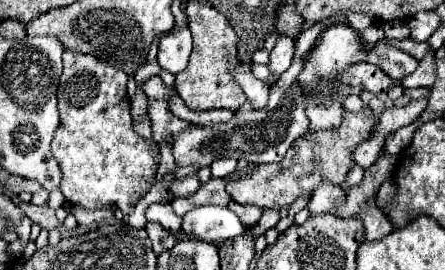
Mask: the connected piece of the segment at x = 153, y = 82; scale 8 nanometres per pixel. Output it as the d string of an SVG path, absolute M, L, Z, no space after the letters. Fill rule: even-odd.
M156 75L156 77L150 77L146 83L144 83L144 93L146 97L150 99L158 99L158 97L164 97L164 99L170 99L176 91L174 89L166 89L162 79Z

